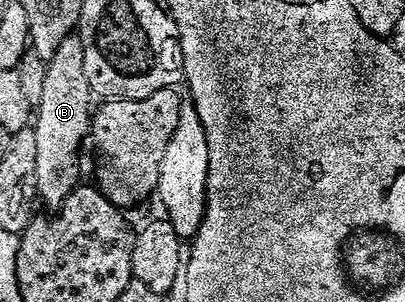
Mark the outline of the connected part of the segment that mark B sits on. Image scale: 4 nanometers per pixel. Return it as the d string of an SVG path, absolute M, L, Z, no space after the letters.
M74 34L61 43L59 50L47 61L43 81L43 98L35 107L31 127L35 134L35 178L40 203L56 210L75 190L81 176L81 147L87 144L91 132L94 93L89 91L87 74L83 70L83 42Z

